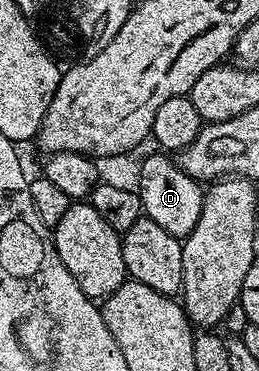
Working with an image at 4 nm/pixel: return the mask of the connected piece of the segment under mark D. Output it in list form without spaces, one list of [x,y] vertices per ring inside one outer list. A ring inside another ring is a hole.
[[[154,152],[139,166],[139,186],[137,193],[143,213],[146,218],[153,220],[160,228],[165,228],[169,236],[185,239],[193,228],[197,228],[197,220],[201,220],[203,207],[204,187],[194,178],[180,168],[174,157],[163,152]]]

